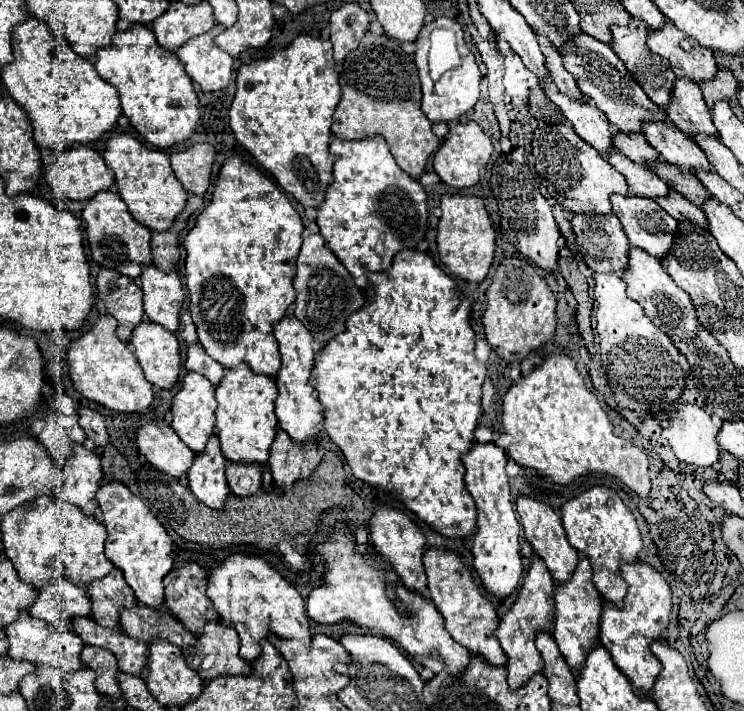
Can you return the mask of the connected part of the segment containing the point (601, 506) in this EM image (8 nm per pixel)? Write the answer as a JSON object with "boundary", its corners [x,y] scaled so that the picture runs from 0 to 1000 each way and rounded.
{"boundary":[[[798,684],[790,692],[763,703],[755,712],[755,737],[766,768],[782,779],[796,793],[798,821],[812,844],[823,847],[828,855],[836,852],[844,821],[833,810],[836,790],[858,790],[863,774],[863,757],[855,740],[852,723],[839,712],[831,695],[815,684]]]}

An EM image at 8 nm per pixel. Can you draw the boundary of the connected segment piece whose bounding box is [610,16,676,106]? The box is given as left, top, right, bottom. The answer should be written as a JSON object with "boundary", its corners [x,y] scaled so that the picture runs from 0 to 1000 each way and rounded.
{"boundary":[[[849,23],[847,34],[841,37],[820,37],[823,45],[823,62],[820,68],[828,73],[828,79],[839,87],[841,98],[849,104],[849,110],[863,121],[863,127],[871,132],[871,138],[882,146],[898,146],[898,135],[903,129],[903,118],[906,118],[906,101],[901,98],[898,84],[882,79],[874,73],[874,68],[868,65],[868,51],[871,51],[871,37],[866,34],[866,28],[858,28]]]}

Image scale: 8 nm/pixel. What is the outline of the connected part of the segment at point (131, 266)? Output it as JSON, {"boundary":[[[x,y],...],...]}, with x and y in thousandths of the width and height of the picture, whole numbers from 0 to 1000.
{"boundary":[[[145,267],[145,270],[132,270],[124,281],[116,284],[116,293],[110,298],[116,309],[116,335],[121,343],[121,357],[126,368],[132,368],[137,377],[156,380],[172,391],[185,391],[191,385],[191,374],[204,371],[204,352],[202,352],[202,332],[204,326],[177,309],[169,287],[164,278]]]}

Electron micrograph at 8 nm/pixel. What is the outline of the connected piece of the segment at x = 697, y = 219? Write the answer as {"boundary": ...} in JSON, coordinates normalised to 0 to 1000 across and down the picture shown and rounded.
{"boundary":[[[901,267],[895,276],[887,276],[887,281],[882,278],[882,284],[884,284],[901,304],[906,304],[909,309],[925,307],[927,312],[952,321],[952,318],[949,318],[949,309],[946,309],[946,298],[941,298],[941,293],[938,293],[935,287],[930,287],[927,281],[922,281],[914,270]]]}

